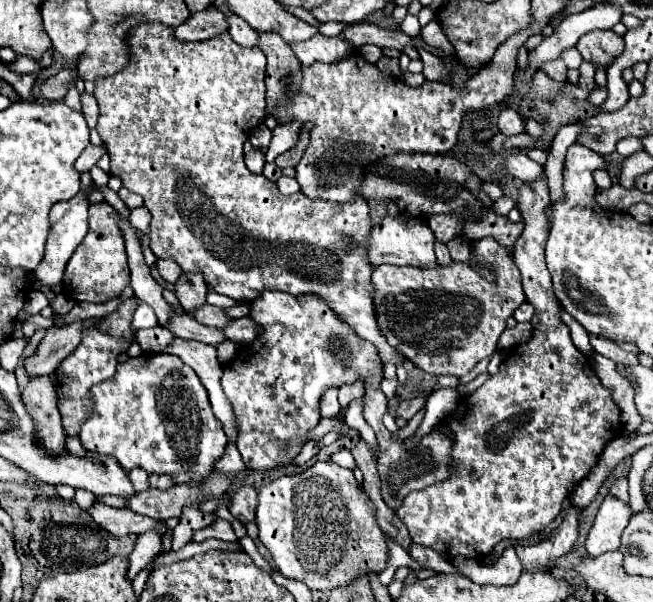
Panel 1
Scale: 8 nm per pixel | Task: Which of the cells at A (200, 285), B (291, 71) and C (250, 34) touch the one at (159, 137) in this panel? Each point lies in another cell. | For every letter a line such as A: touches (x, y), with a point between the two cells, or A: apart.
A: touches (198, 272)
B: touches (264, 78)
C: touches (238, 43)

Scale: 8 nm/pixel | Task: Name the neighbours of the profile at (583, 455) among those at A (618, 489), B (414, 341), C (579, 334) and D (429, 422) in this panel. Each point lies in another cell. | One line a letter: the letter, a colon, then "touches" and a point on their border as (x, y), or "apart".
A: apart
B: touches (519, 275)
C: touches (570, 335)
D: touches (451, 412)

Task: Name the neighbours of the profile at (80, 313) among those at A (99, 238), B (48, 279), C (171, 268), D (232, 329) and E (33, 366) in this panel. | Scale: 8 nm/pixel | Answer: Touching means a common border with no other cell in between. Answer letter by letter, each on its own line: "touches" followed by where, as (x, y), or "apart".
A: touches (104, 301)
B: apart
C: apart
D: apart
E: touches (76, 321)

